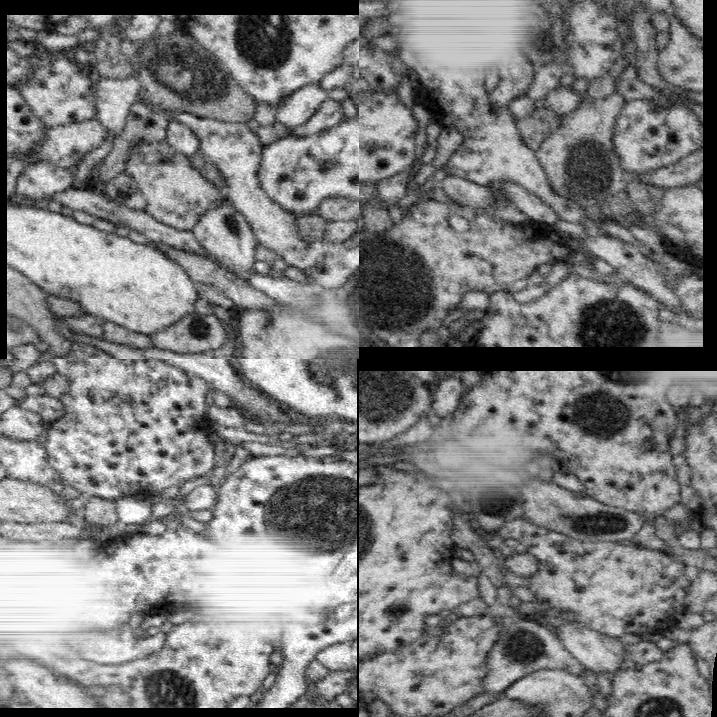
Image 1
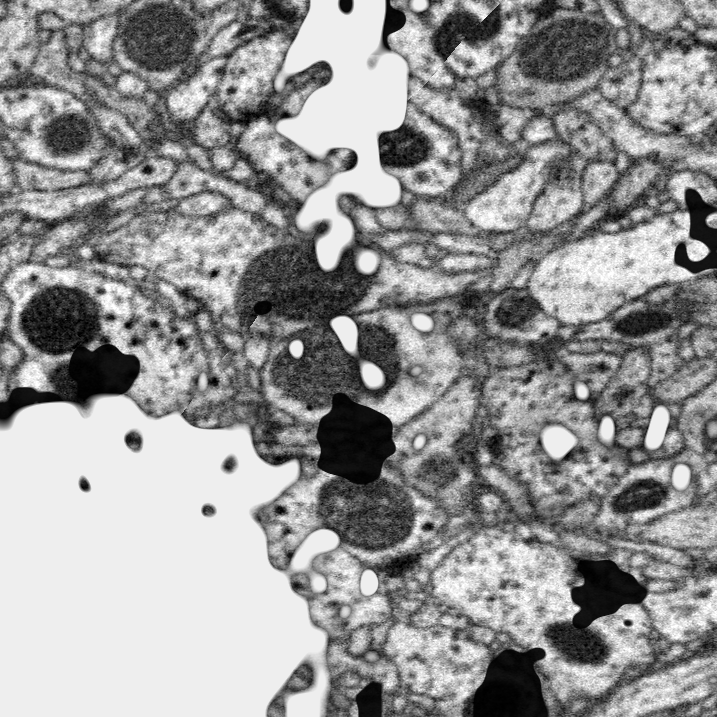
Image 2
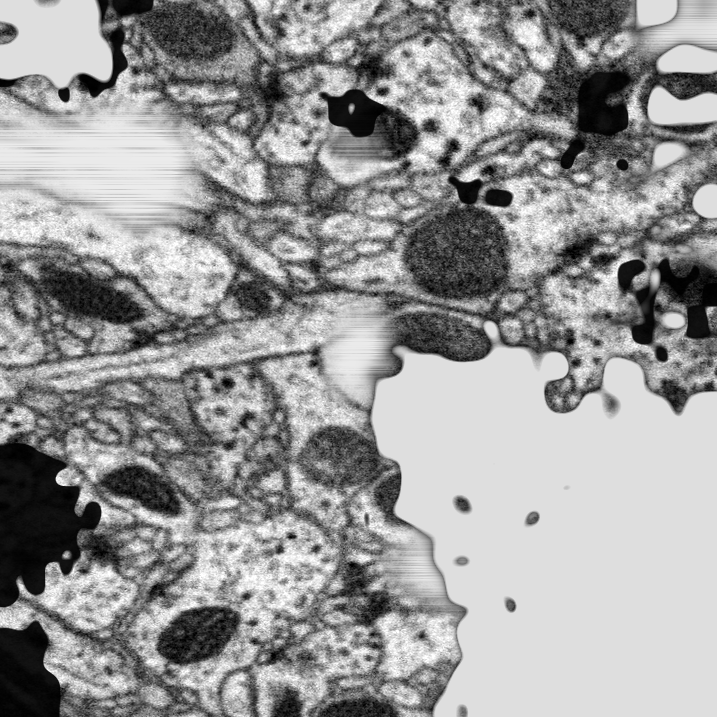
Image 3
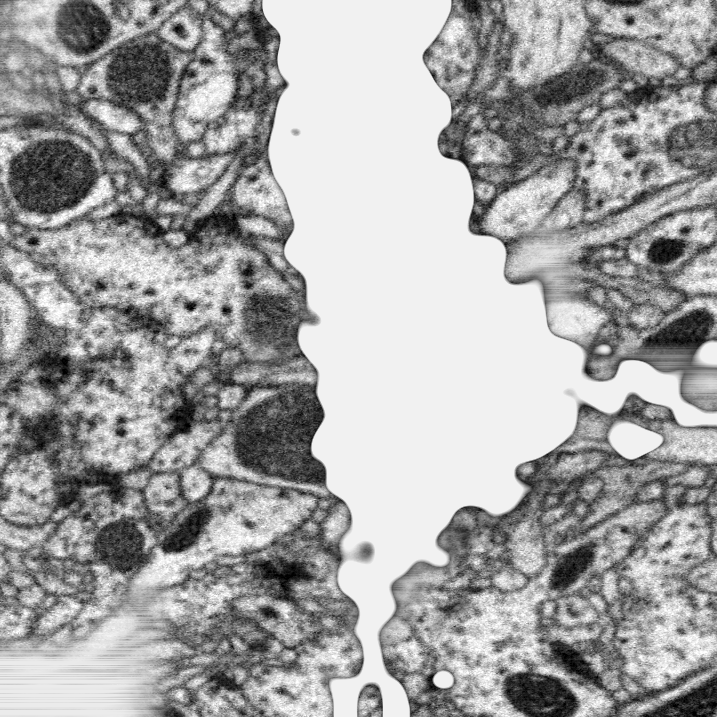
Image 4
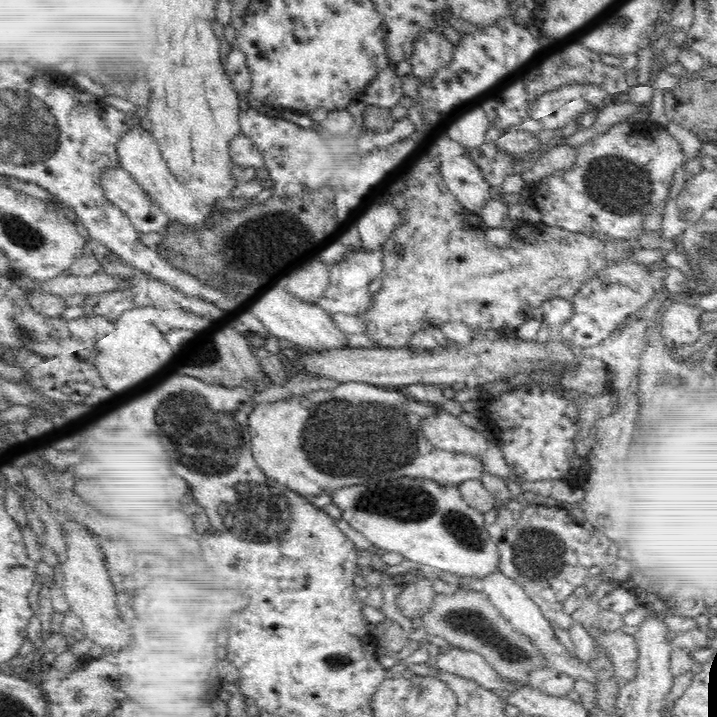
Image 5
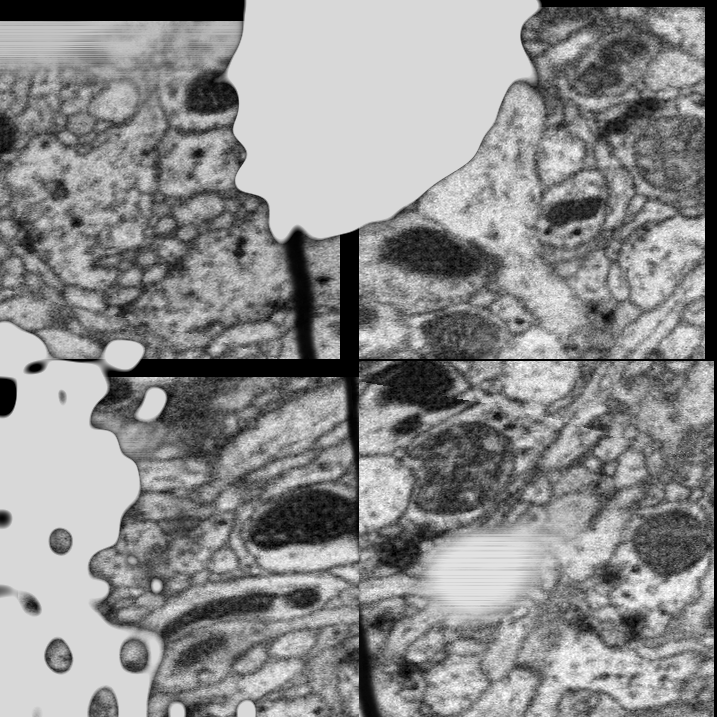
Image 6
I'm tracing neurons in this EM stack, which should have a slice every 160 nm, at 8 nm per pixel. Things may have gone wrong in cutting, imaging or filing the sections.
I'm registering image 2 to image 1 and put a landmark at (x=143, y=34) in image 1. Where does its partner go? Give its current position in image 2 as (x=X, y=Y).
(x=597, y=25)

